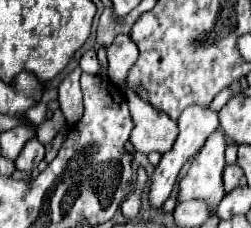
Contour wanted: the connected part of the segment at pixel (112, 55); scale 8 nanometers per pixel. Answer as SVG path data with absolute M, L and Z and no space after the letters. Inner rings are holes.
M117 36L107 48L107 76L113 84L125 84L129 68L137 62L139 50L129 36Z

